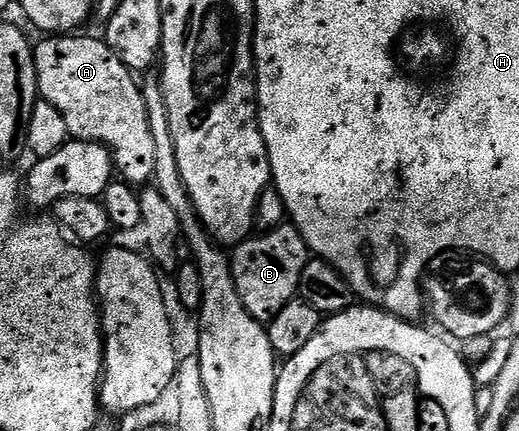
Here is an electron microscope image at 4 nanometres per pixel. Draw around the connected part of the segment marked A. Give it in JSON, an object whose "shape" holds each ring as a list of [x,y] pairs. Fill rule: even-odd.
{"shape":[[[48,36],[43,39],[45,42],[37,41],[35,43],[36,71],[38,72],[38,88],[40,89],[39,97],[45,102],[54,104],[54,108],[58,108],[58,112],[62,112],[62,120],[66,120],[66,128],[73,139],[82,142],[97,142],[105,146],[112,154],[115,169],[123,181],[137,188],[147,187],[154,179],[154,136],[150,133],[150,120],[146,120],[146,100],[144,99],[141,83],[138,81],[137,75],[129,70],[126,64],[122,64],[122,60],[108,47],[107,42],[99,37],[96,37],[97,39],[76,37],[80,36]]]}

